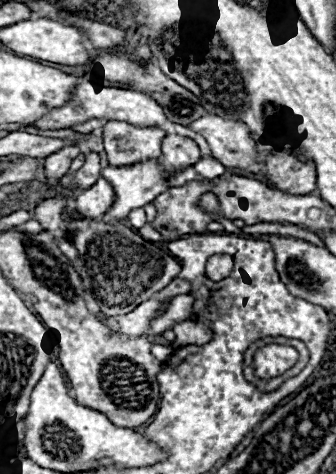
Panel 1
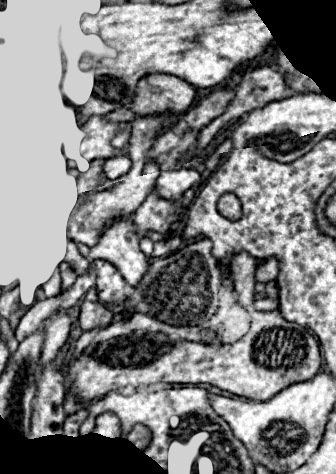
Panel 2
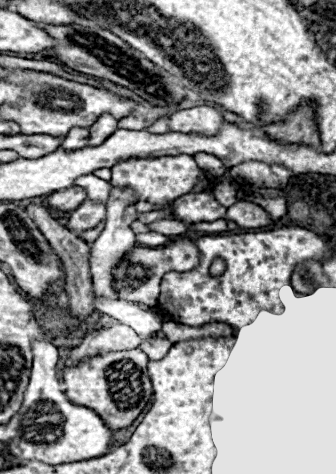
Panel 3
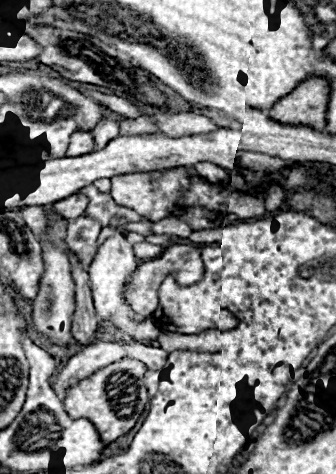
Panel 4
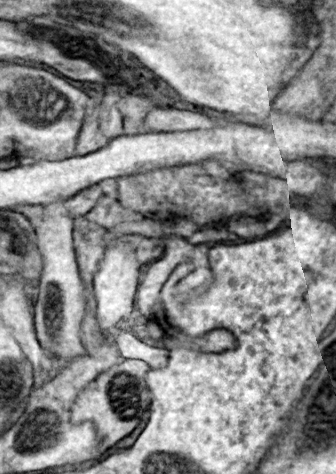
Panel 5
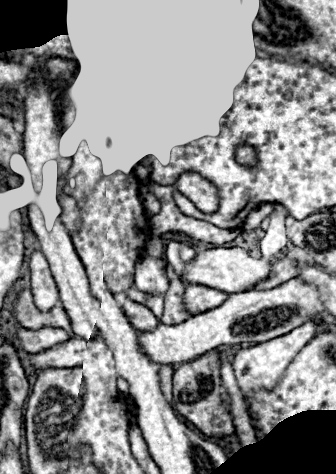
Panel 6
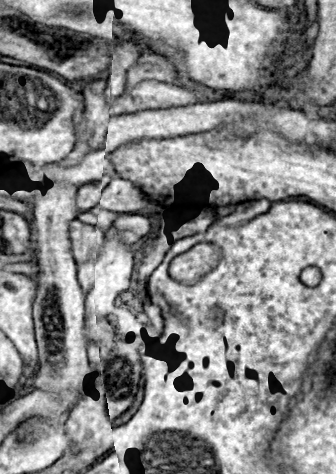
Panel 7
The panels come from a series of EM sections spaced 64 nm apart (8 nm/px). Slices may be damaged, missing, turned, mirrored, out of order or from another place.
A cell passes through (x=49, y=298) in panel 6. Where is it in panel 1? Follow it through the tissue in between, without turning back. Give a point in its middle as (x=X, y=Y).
(x=230, y=141)

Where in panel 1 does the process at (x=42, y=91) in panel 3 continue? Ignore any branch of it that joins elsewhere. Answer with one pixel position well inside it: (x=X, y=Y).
(x=90, y=101)

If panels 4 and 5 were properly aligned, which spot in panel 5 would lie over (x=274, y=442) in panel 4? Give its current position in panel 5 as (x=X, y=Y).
(x=276, y=463)

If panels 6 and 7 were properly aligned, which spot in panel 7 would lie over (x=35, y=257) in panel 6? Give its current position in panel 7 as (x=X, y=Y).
(x=193, y=95)

